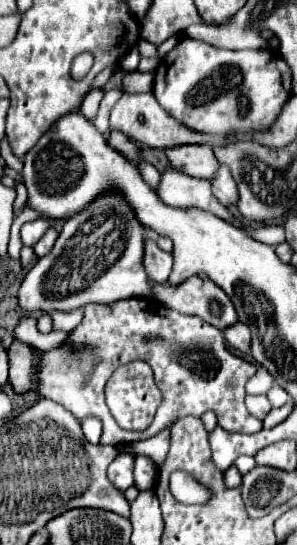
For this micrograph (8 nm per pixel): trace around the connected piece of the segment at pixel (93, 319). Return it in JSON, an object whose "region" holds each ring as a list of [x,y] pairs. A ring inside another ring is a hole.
{"region":[[[123,299],[117,301],[113,305],[89,305],[85,311],[85,319],[81,321],[81,325],[77,329],[71,331],[69,341],[63,349],[55,349],[49,353],[41,353],[39,359],[39,385],[37,391],[55,401],[61,403],[65,409],[69,409],[77,419],[83,417],[99,417],[103,421],[103,437],[101,443],[103,445],[119,445],[119,443],[131,443],[131,441],[139,441],[139,439],[149,439],[153,435],[157,435],[165,425],[169,425],[169,421],[185,417],[185,415],[203,415],[205,411],[213,411],[219,419],[219,425],[225,431],[233,431],[233,433],[257,433],[263,429],[263,423],[259,419],[255,419],[253,415],[249,415],[249,411],[245,409],[245,383],[255,375],[257,367],[237,355],[233,355],[225,343],[223,343],[223,335],[219,329],[211,327],[209,323],[205,323],[199,317],[191,317],[191,315],[181,315],[161,303],[155,303],[153,299]],[[131,361],[147,361],[149,367],[155,373],[155,383],[163,395],[163,403],[167,403],[167,413],[157,413],[153,419],[153,431],[143,431],[143,433],[135,433],[135,431],[125,431],[117,425],[117,421],[111,417],[109,407],[105,403],[105,383],[107,379],[113,375],[113,371],[119,365],[131,363]]]}

